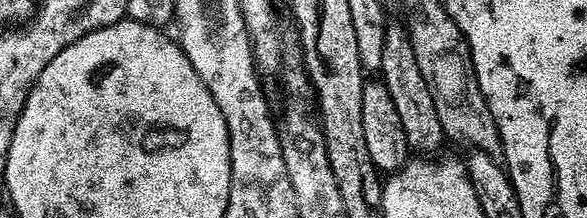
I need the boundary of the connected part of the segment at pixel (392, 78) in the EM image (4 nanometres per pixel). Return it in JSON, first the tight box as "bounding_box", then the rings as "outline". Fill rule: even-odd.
{"bounding_box":[378,22,444,157],"outline":[[[391,22],[386,28],[384,55],[380,57],[378,71],[381,83],[388,89],[388,97],[392,97],[392,105],[396,105],[396,117],[400,117],[407,148],[422,157],[433,156],[433,151],[440,150],[444,142],[440,117],[434,95],[430,92],[424,73],[420,73],[413,42],[408,38],[407,30],[405,33],[398,23]]]}

